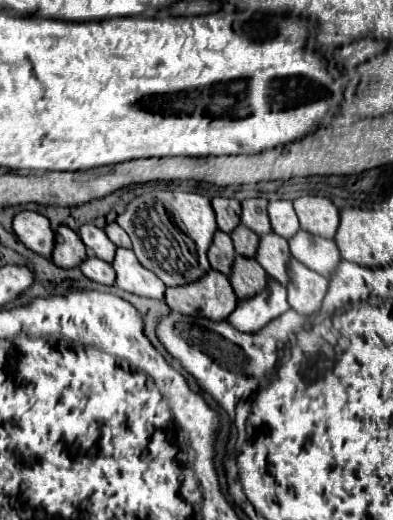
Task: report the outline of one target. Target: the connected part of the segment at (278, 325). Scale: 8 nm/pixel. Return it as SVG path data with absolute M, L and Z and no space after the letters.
M290 309L278 319L264 325L258 333L242 333L230 327L226 319L210 321L204 317L190 317L170 311L168 315L162 315L158 319L156 335L164 349L174 359L178 359L182 367L194 377L198 387L210 393L214 401L233 419L238 399L252 395L258 389L258 383L262 383L274 369L278 361L276 341L288 341L290 333L298 333L298 329L302 329L306 321L308 321L306 315L294 313L294 309Z

